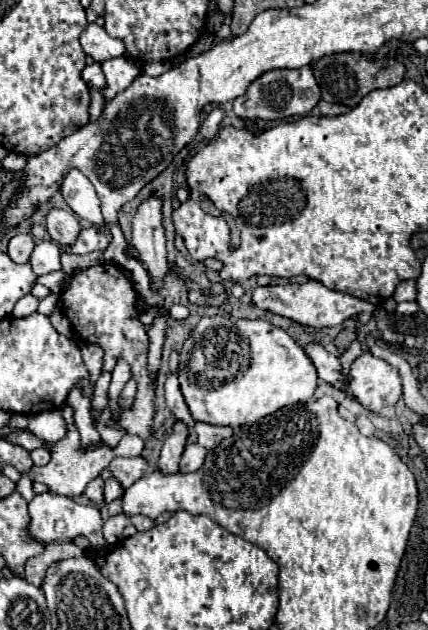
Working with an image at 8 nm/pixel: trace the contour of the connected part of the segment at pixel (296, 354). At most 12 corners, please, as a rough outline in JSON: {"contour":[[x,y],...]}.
{"contour":[[203,317],[179,353],[195,421],[251,425],[317,373],[263,319]]}

